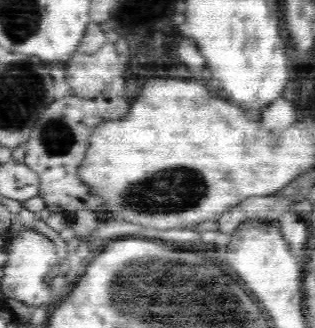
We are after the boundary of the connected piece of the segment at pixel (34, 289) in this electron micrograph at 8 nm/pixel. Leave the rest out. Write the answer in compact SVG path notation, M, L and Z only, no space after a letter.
M26 228L21 233L10 237L7 241L7 244L1 248L1 250L7 246L8 255L2 266L2 270L4 271L3 276L1 277L1 291L8 296L8 298L15 298L16 300L20 300L20 302L24 302L29 307L34 306L42 306L42 304L46 305L52 298L50 298L50 290L48 290L49 284L44 283L44 276L54 268L55 265L59 265L62 259L58 258L58 248L56 248L56 244L50 240L50 238L46 237L39 231L34 230L32 228Z

